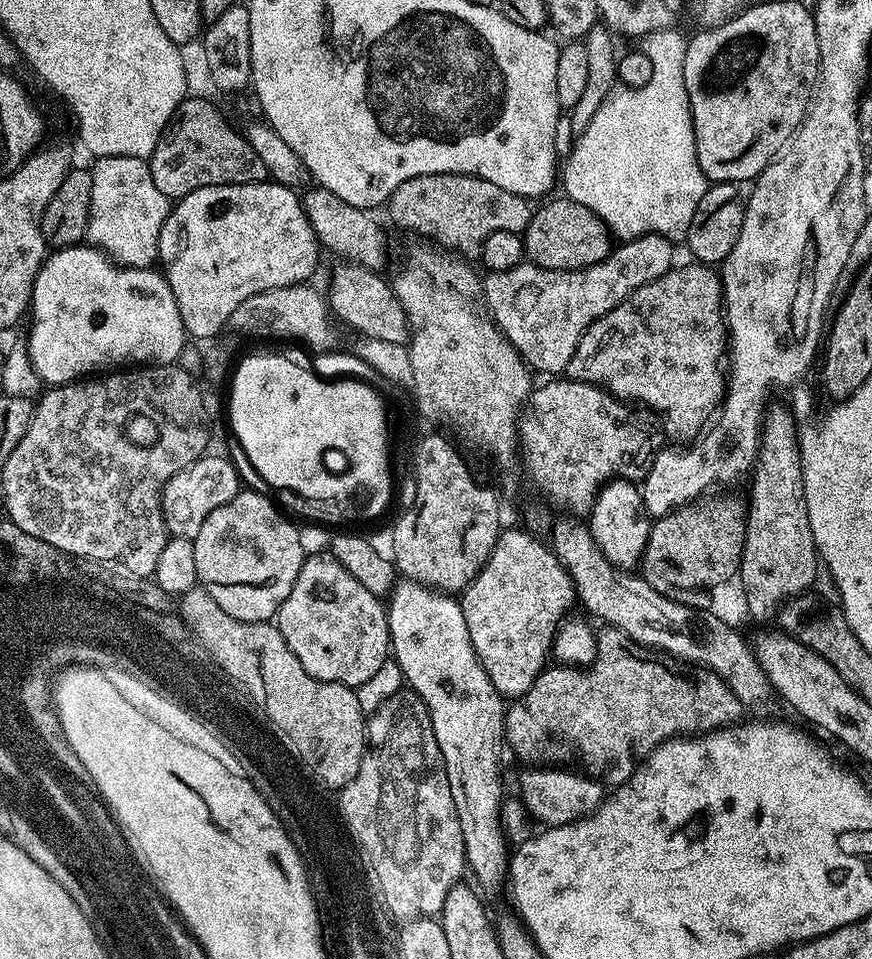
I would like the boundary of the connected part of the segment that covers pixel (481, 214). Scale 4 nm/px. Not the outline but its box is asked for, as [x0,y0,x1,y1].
[386,174,534,258]

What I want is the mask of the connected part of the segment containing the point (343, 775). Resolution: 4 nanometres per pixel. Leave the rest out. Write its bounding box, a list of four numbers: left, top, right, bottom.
[178,588,366,784]

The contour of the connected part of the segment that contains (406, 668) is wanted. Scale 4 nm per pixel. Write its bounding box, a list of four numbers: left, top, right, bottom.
[386,578,510,884]

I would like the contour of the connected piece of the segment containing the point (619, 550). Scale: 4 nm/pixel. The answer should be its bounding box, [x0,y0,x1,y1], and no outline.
[590,480,653,570]

